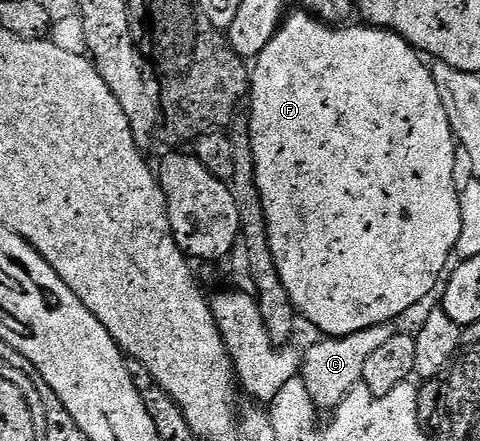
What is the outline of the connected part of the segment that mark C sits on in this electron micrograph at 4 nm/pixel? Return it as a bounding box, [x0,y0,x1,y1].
[300,275,448,410]

